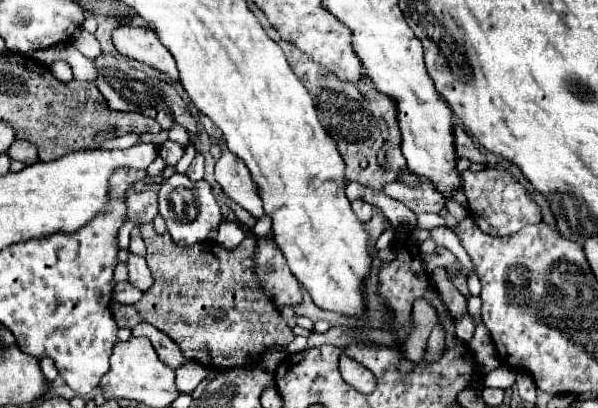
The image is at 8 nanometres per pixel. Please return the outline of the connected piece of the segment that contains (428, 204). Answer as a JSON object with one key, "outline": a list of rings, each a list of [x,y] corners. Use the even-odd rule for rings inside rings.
{"outline":[[[393,181],[393,183],[385,183],[383,191],[389,197],[403,201],[403,205],[407,205],[415,215],[425,211],[439,213],[445,207],[443,195],[437,191],[435,185],[429,185],[429,181],[423,181],[419,187],[407,187],[399,181]]]}

